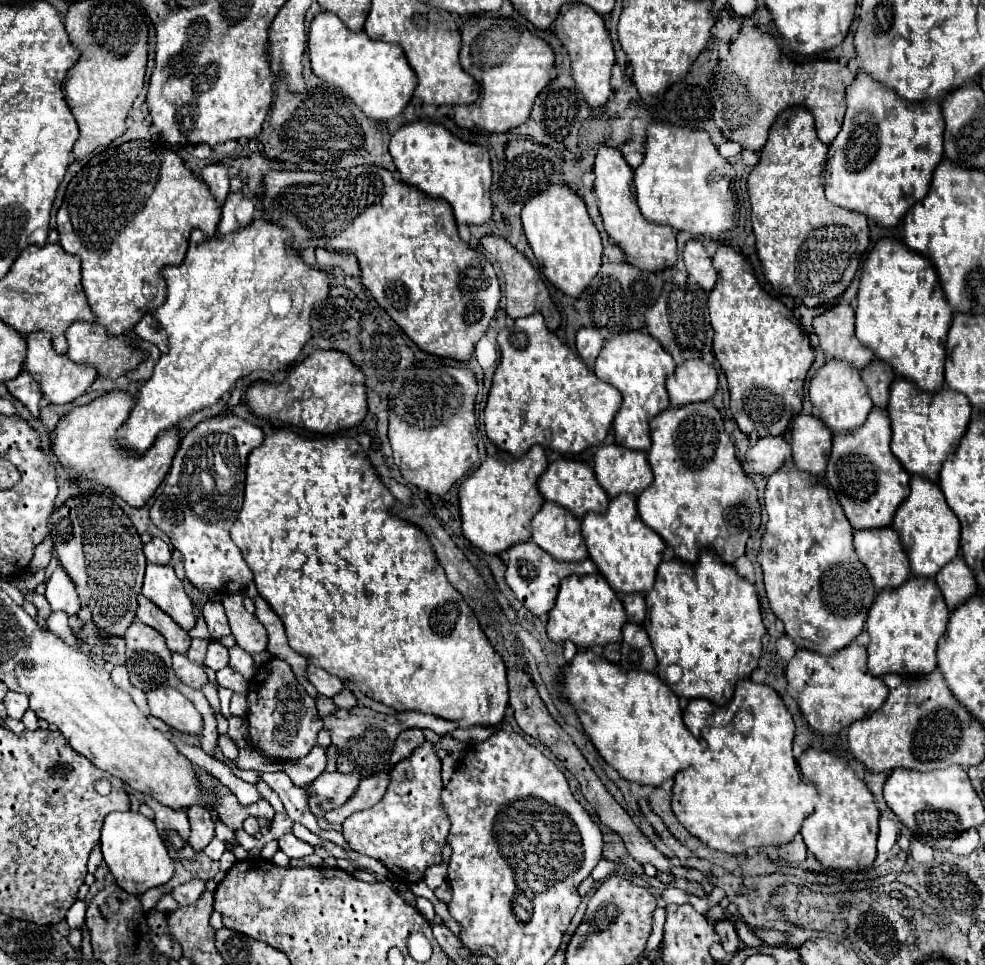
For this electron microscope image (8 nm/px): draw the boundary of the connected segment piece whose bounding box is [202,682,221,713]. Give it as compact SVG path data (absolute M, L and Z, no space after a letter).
M208 682L203 688L202 692L204 693L206 699L208 700L211 708L215 713L220 713L220 700L218 697L217 688L210 682Z

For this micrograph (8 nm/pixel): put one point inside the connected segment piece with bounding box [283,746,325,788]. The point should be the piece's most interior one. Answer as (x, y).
(302, 772)

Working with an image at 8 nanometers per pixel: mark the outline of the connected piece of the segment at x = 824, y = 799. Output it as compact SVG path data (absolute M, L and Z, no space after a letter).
M809 748L797 760L797 766L801 776L811 782L821 796L815 812L801 826L807 850L829 870L867 870L877 856L879 808L865 782L855 776L847 760L831 752Z

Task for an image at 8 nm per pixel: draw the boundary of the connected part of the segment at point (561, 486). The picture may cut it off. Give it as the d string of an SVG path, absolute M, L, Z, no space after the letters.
M559 458L553 464L549 464L549 468L539 478L539 492L547 502L555 502L555 504L567 508L575 518L583 518L589 512L603 514L609 504L609 496L599 486L593 470L571 458Z

